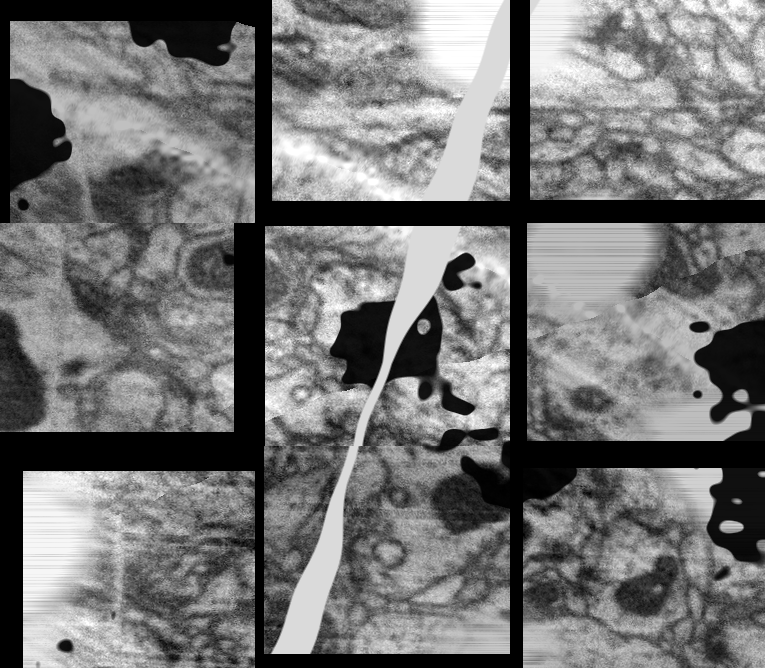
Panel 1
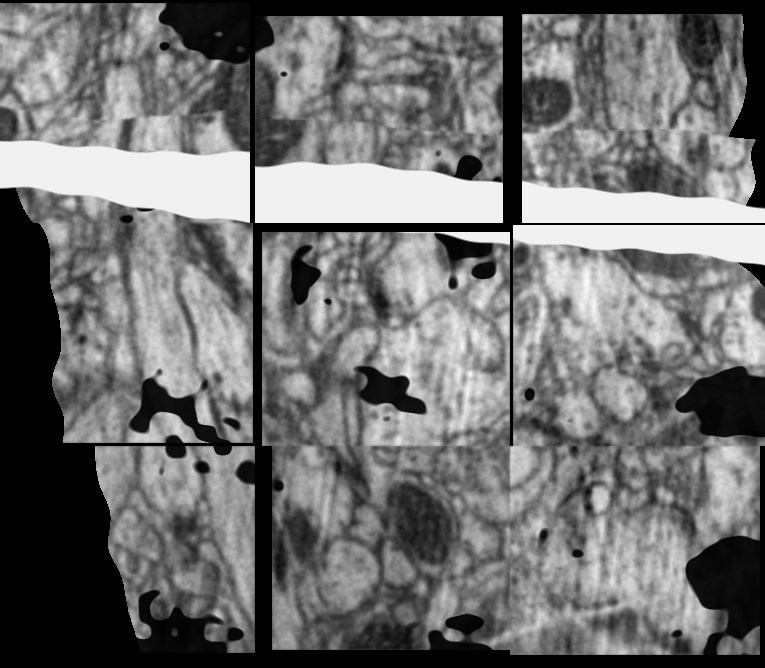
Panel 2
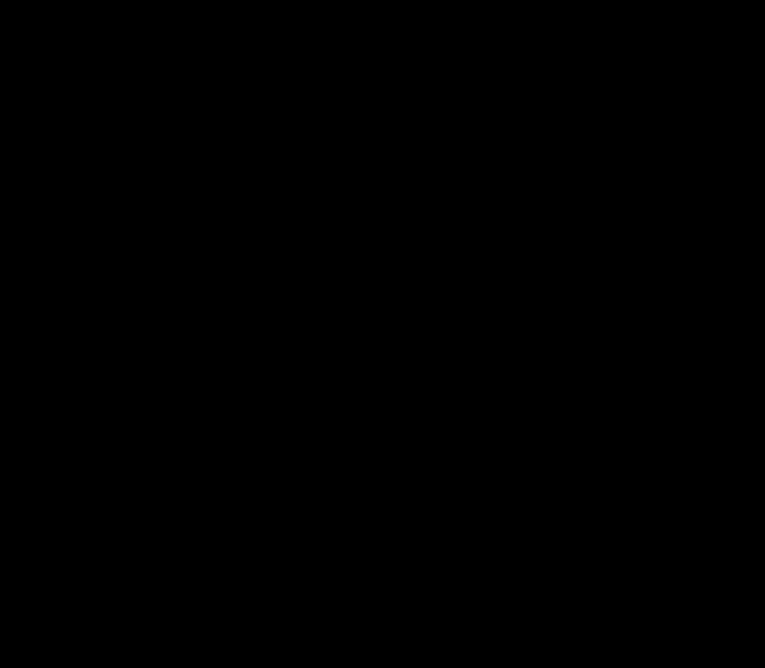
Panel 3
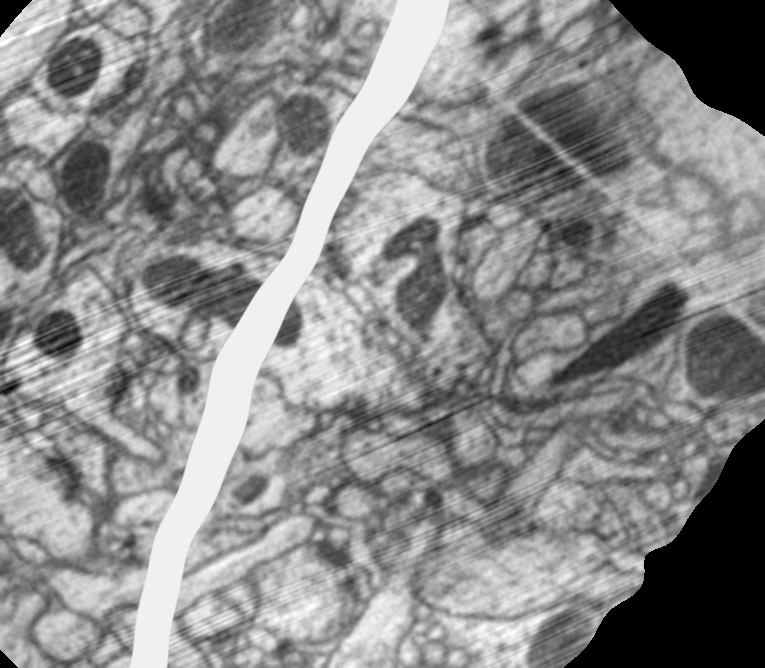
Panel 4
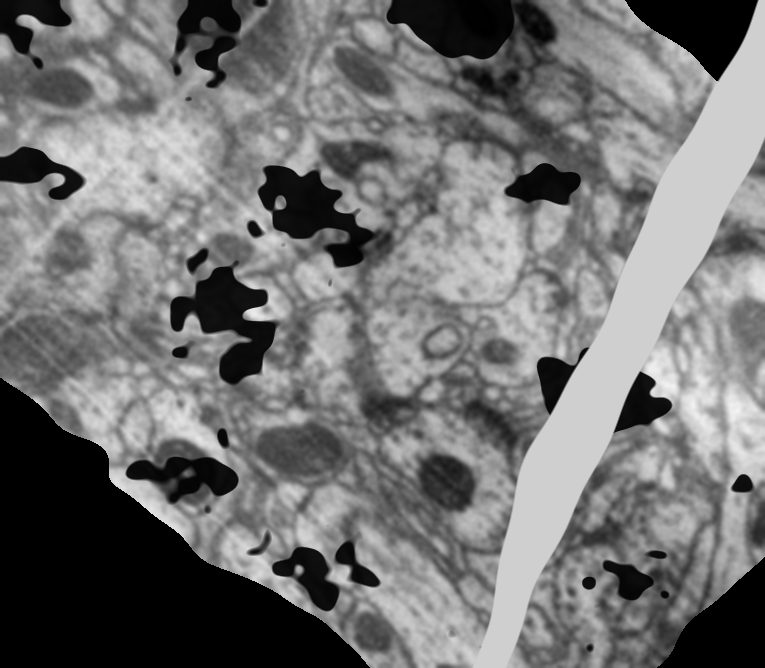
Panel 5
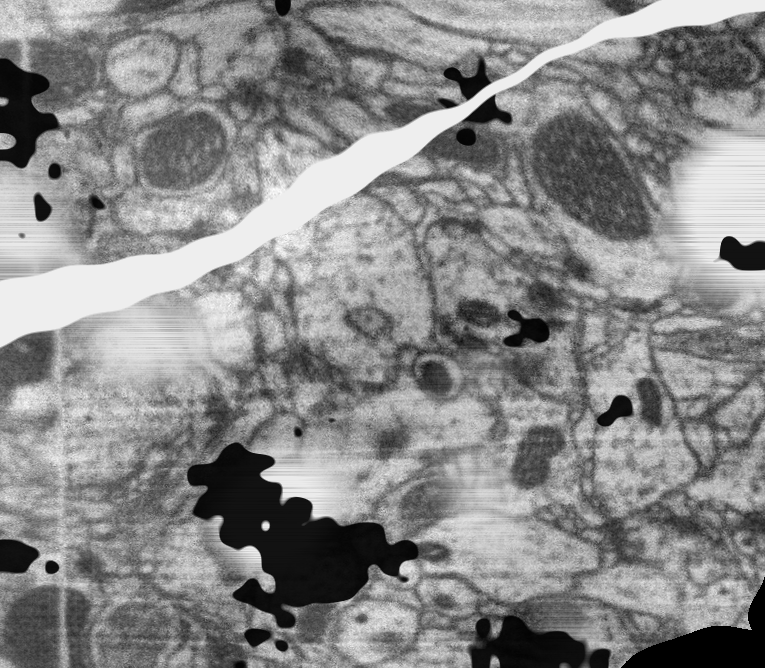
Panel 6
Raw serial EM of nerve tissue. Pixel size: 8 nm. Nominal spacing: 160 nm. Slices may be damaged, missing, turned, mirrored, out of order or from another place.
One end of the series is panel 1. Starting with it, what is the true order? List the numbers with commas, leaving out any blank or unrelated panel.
1, 6, 2, 5, 4

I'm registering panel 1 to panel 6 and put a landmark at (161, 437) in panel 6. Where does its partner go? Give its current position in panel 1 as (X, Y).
(232, 515)

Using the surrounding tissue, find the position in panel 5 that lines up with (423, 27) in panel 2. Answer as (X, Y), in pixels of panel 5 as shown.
(631, 523)

